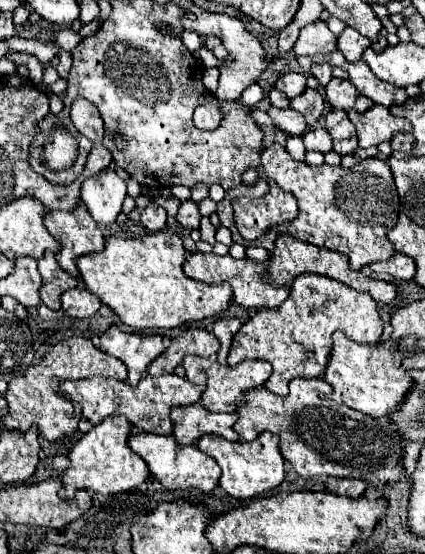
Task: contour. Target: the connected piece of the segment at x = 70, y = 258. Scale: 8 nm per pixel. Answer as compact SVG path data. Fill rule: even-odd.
M82 202L72 212L46 212L44 224L52 232L52 236L62 242L62 250L56 254L58 266L74 278L80 278L80 272L76 268L78 256L104 250L102 232L98 230L94 218L90 218Z

